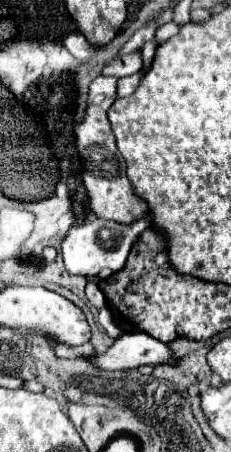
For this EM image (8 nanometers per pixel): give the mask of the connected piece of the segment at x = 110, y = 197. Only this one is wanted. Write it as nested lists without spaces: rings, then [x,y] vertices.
[[[97,77],[89,85],[89,97],[87,97],[87,109],[83,115],[83,121],[75,127],[75,141],[77,151],[83,161],[83,185],[87,189],[89,207],[99,219],[111,219],[123,225],[133,223],[135,219],[141,219],[147,215],[147,205],[143,199],[139,199],[133,193],[133,187],[125,175],[125,161],[121,153],[117,151],[115,137],[111,131],[111,123],[107,119],[107,111],[117,99],[117,77]]]

